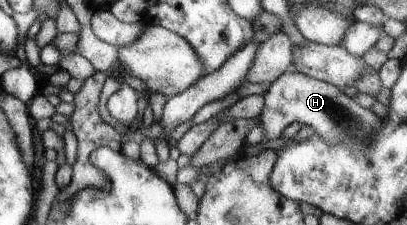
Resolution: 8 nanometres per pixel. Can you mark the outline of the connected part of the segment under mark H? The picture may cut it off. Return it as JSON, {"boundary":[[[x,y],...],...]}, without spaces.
{"boundary":[[[289,70],[282,73],[264,93],[264,108],[260,113],[266,141],[277,139],[292,123],[309,125],[315,135],[326,139],[327,144],[345,146],[350,152],[365,152],[366,145],[382,128],[383,119],[373,110],[363,108],[354,98],[330,83]]]}

